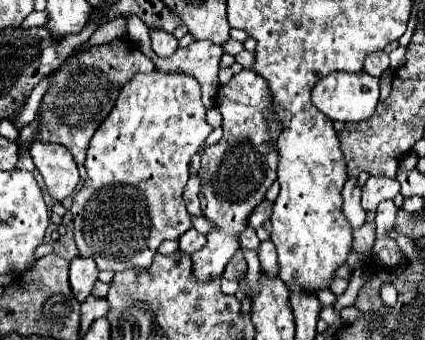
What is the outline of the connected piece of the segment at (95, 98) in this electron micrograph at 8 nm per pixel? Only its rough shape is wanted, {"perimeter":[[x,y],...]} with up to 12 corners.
{"perimeter":[[116,38],[68,58],[40,104],[37,141],[82,166],[120,88],[154,62]]}

